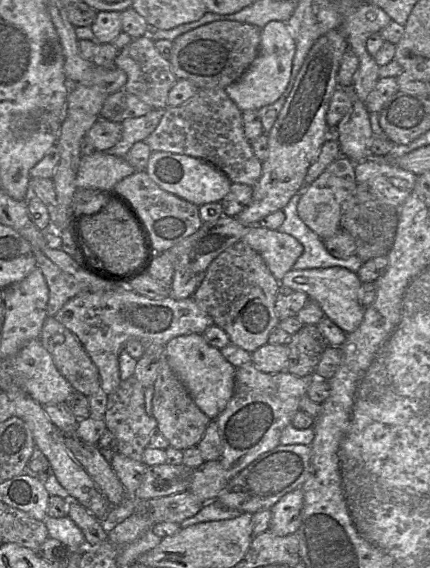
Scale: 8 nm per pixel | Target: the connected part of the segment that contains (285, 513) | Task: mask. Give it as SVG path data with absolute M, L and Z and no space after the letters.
M297 488L285 494L273 507L269 530L277 536L296 534L301 521L303 492Z

